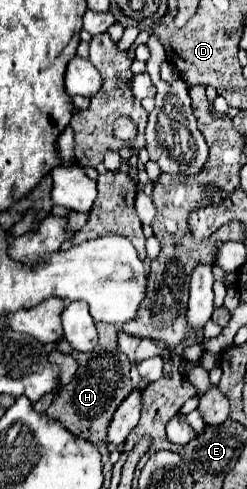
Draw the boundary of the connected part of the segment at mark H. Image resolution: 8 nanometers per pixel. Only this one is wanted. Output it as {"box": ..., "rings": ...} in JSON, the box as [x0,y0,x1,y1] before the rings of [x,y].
{"box":[46,322,132,444],"rings":[[[98,322],[96,326],[100,334],[96,348],[86,354],[74,352],[74,356],[80,362],[78,372],[70,384],[58,390],[46,414],[58,420],[62,426],[66,426],[72,434],[88,436],[90,440],[100,444],[106,440],[106,430],[114,418],[116,408],[132,392],[132,380],[130,380],[130,360],[126,358],[126,354],[122,354],[122,350],[118,350],[116,326],[106,322]]]}

